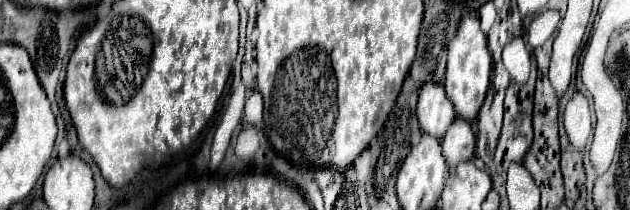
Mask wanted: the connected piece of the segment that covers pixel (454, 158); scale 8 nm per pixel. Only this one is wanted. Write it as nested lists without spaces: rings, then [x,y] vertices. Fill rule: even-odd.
[[[455,118],[443,136],[443,154],[449,166],[457,166],[459,162],[471,160],[475,154],[475,132],[471,122],[463,122],[463,118]]]

